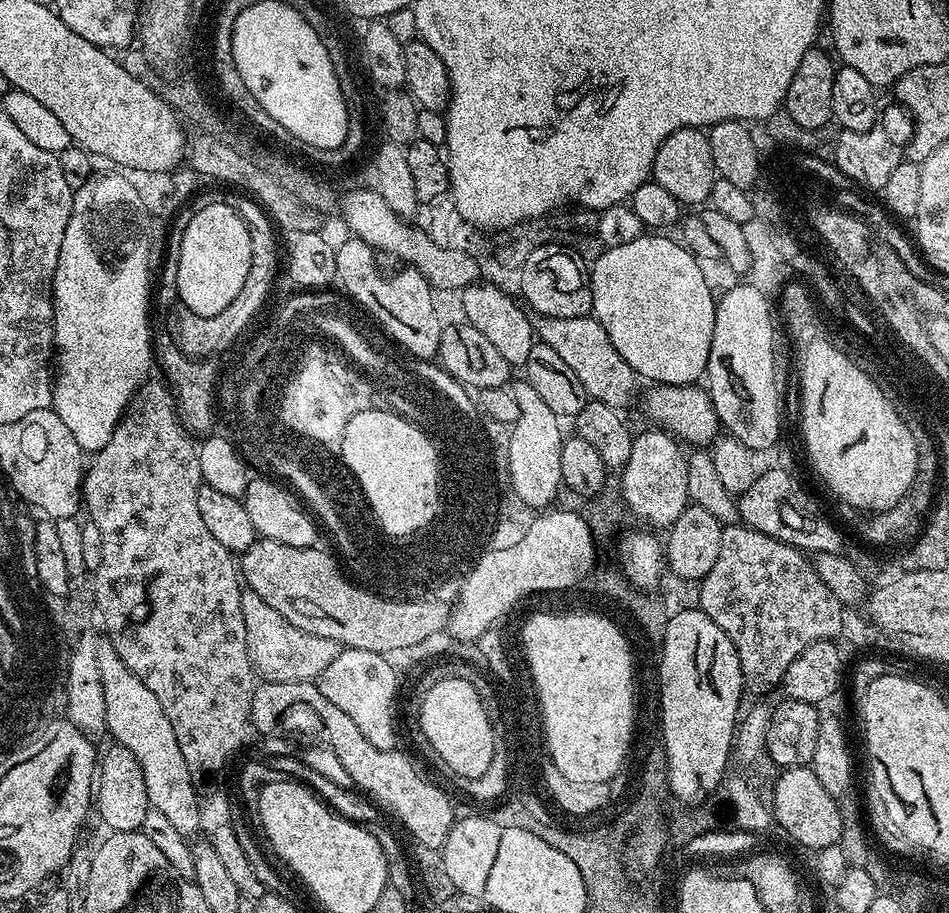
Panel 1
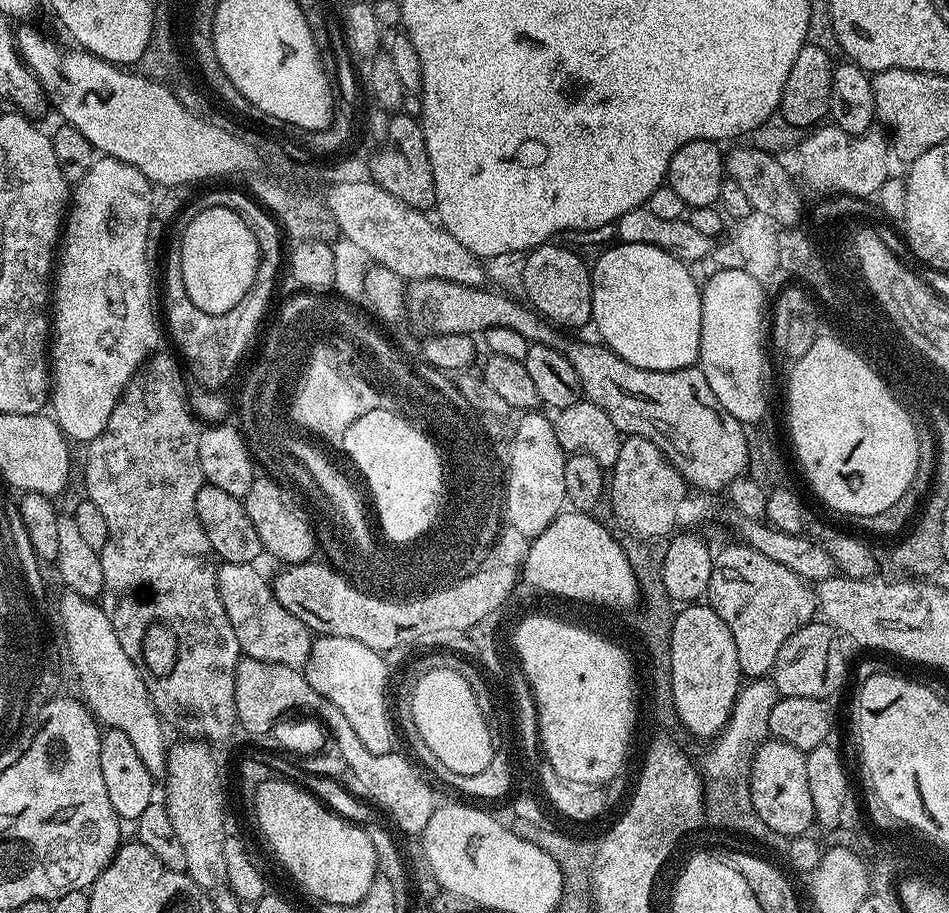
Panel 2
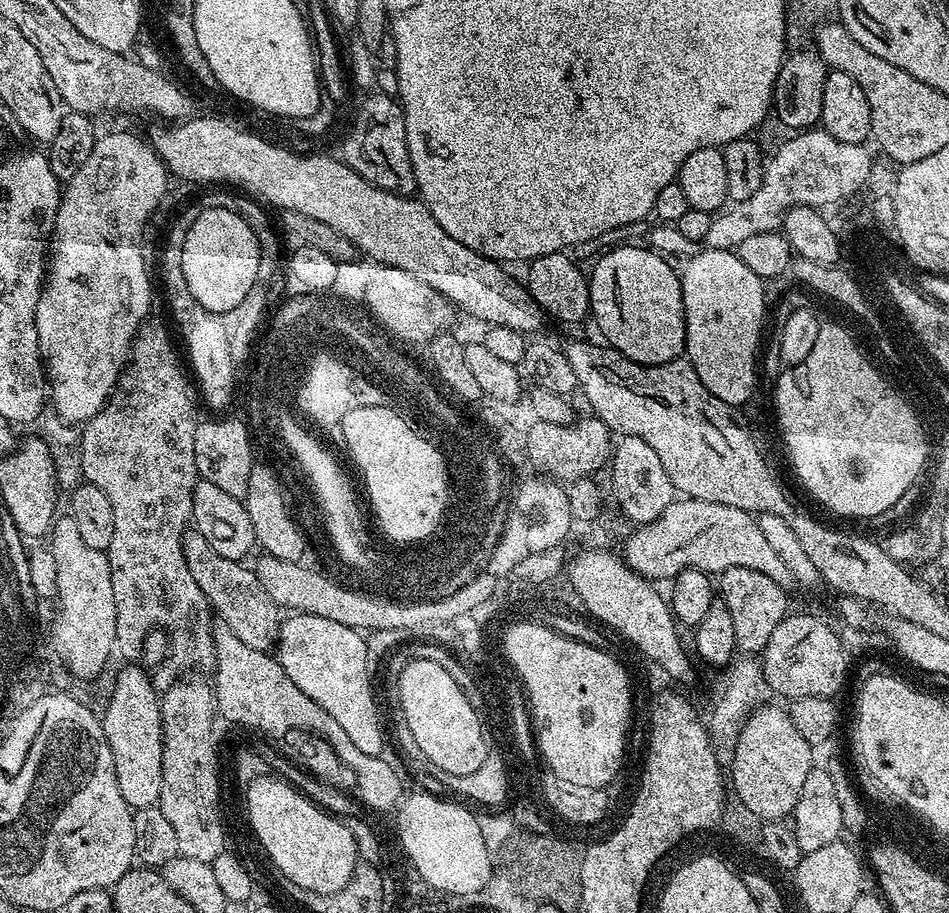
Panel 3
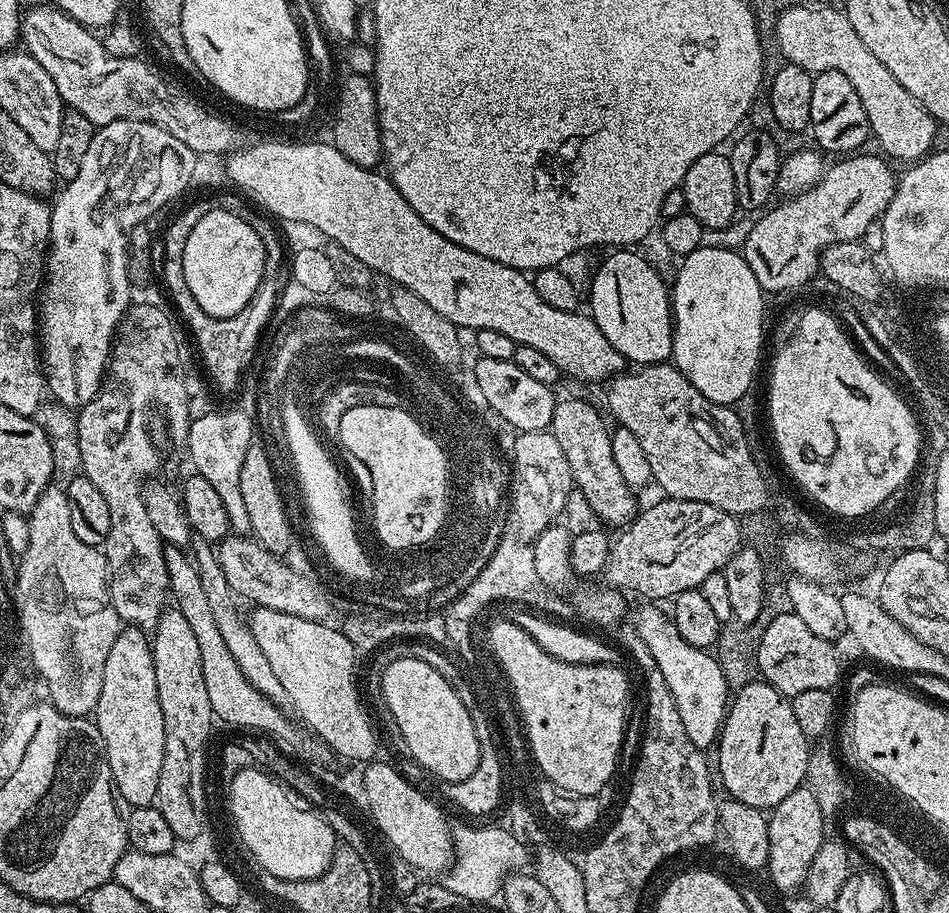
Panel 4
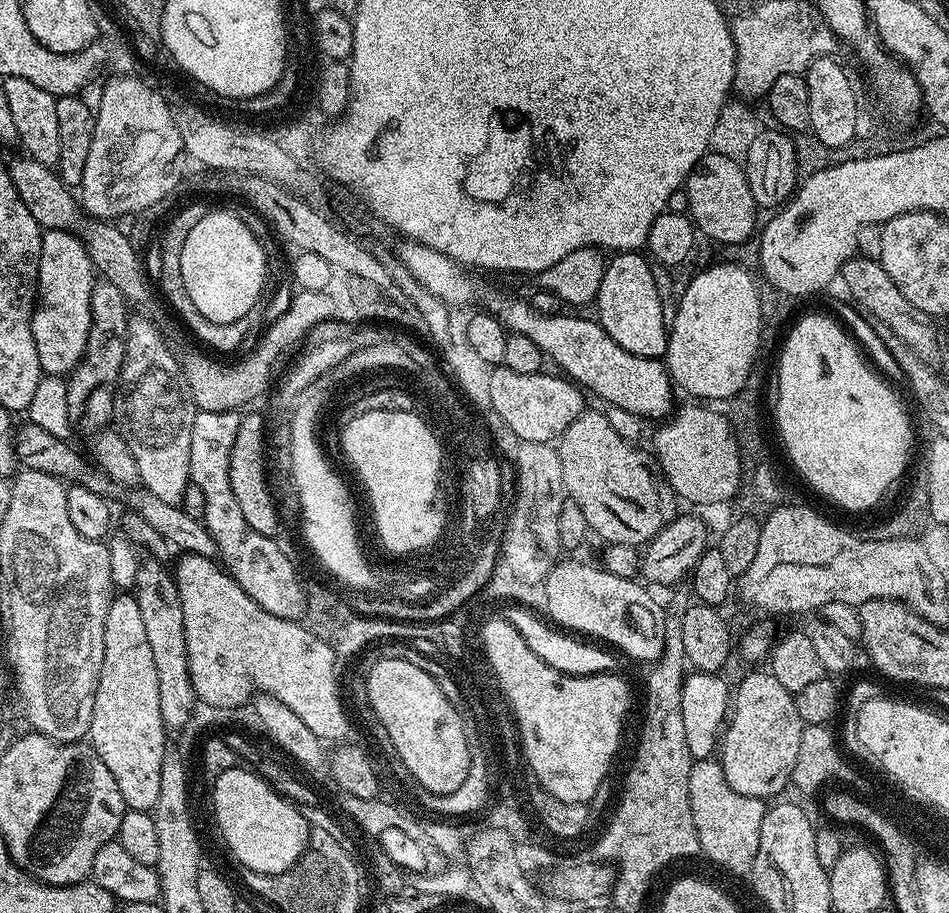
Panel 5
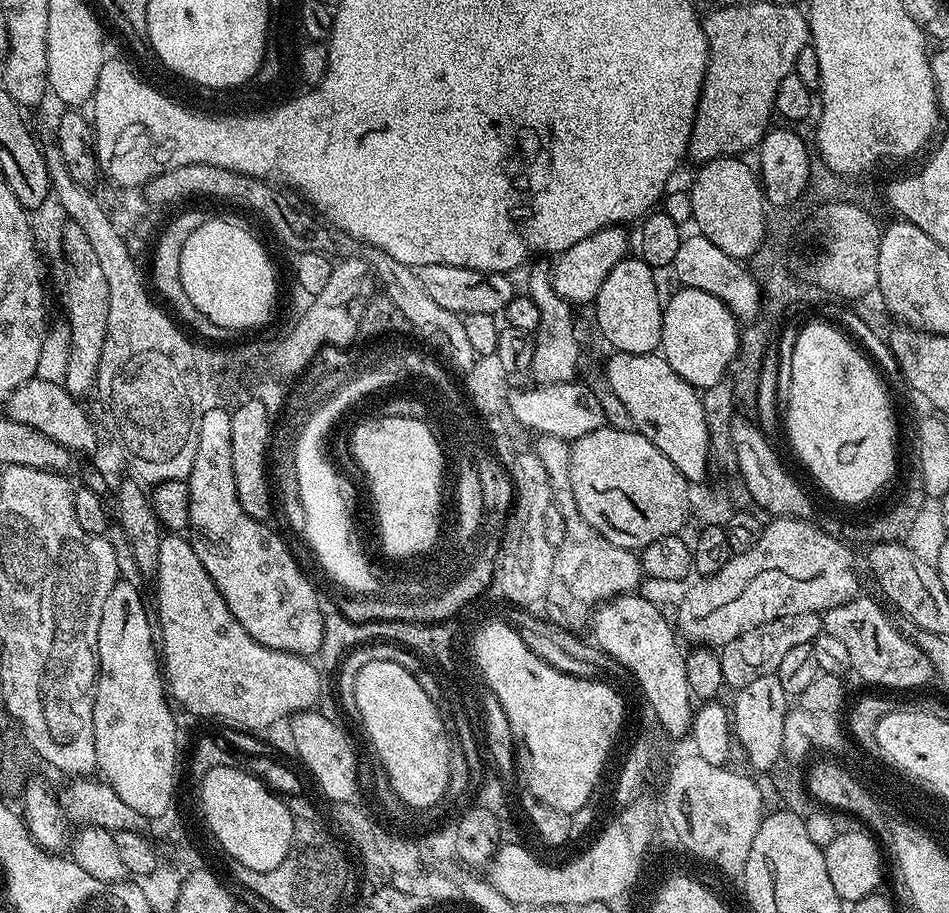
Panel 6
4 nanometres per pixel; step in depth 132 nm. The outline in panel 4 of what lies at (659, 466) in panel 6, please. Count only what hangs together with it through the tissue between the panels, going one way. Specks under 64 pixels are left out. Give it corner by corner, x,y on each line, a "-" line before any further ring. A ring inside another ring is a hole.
561,399
554,410
550,431
554,438
558,438
558,446
562,446
566,462
570,462
575,491
586,494
586,502
594,506
597,521
604,526
631,524
638,515
637,493
626,486
618,465
614,463
614,454
610,451
610,428
604,425
599,410
584,400

